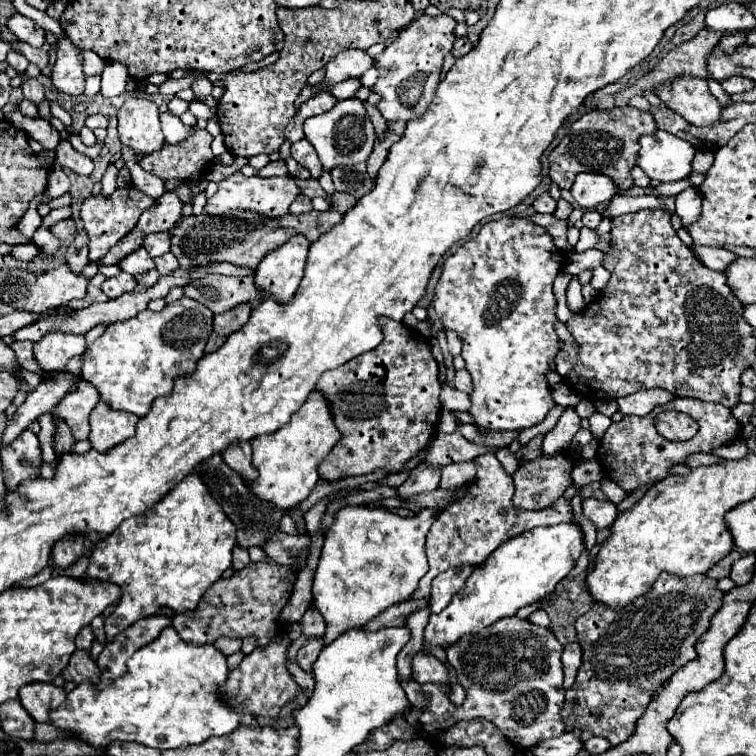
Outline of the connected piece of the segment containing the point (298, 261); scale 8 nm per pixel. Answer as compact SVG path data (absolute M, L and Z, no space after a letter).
M303 236L289 238L283 246L271 250L255 272L255 284L279 302L289 302L303 278L311 242Z

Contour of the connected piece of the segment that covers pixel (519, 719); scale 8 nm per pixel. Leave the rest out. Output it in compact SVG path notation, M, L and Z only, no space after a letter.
M511 616L477 634L461 638L453 646L447 646L445 654L447 662L455 668L457 682L465 688L467 698L463 706L455 706L441 686L431 684L427 688L429 706L425 710L413 708L405 716L407 722L425 738L451 728L459 720L473 718L493 722L517 748L531 748L541 740L555 738L565 732L565 724L559 716L565 698L561 670L563 646L549 628Z

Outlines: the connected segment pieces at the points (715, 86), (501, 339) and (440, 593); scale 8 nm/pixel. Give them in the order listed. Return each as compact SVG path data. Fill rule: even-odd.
M711 76L707 78L707 82L709 82L709 90L711 90L711 94L725 106L725 102L729 102L729 94L723 90L723 86L717 82L717 80L713 80Z
M505 216L487 222L477 238L467 240L455 254L451 254L441 270L435 286L433 306L447 330L455 330L463 344L463 360L473 378L473 392L469 394L473 406L469 414L475 416L479 428L489 430L523 430L539 424L555 406L545 374L559 352L559 338L555 334L557 298L553 294L553 280L565 268L567 256L559 250L551 234L525 218Z
M455 566L455 570L445 570L443 574L439 574L431 588L431 612L441 612L451 602L451 598L463 588L471 572L471 566Z

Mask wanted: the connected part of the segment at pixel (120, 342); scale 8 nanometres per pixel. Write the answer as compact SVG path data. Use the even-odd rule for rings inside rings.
M181 296L179 300L167 304L161 312L143 310L135 318L109 324L105 332L85 350L85 360L81 368L83 380L91 382L99 394L101 400L111 404L115 410L133 412L137 416L145 416L151 410L151 404L155 398L163 394L171 394L173 380L181 374L189 374L195 370L195 362L203 356L203 348L207 344L207 338L213 330L213 314L203 306L201 302L195 302L193 298Z

